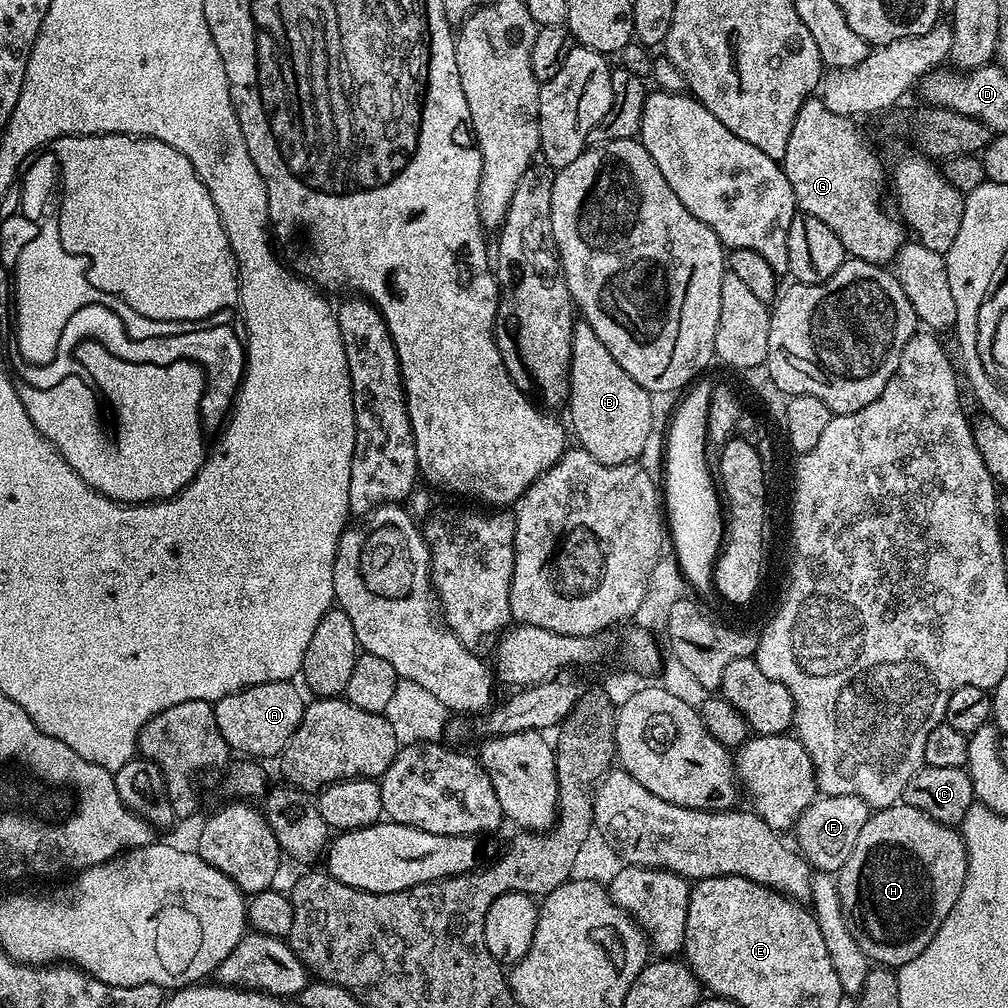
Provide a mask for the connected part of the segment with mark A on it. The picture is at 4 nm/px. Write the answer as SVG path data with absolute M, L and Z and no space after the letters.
M292 680L262 682L258 686L226 694L226 698L215 701L218 730L222 730L222 738L226 738L233 753L241 752L244 758L279 757L283 753L290 738L298 730L298 722L302 722L306 703L305 697L300 697L294 685Z

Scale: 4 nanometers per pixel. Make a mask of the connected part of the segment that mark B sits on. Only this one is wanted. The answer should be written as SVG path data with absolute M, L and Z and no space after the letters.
M583 318L572 325L570 362L566 409L572 419L572 428L580 439L577 440L579 447L606 466L639 461L652 436L653 393L638 386L638 382L614 362L614 354L606 350L606 345Z

